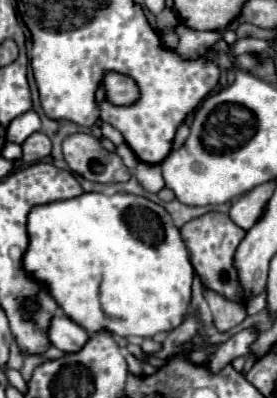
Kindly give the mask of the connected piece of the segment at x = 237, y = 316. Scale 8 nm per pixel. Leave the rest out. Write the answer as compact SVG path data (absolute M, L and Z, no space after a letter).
M203 289L203 297L213 313L213 323L219 331L229 331L231 327L239 325L243 321L243 317L247 317L245 305L239 301L223 299L223 295L219 295L211 289Z

